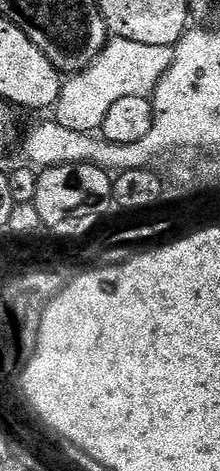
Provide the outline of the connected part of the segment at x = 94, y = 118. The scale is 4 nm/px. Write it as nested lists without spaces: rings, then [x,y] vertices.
[[[109,37],[108,43],[87,70],[79,70],[77,74],[63,79],[60,98],[54,107],[54,121],[62,124],[62,128],[70,128],[70,132],[90,134],[99,131],[106,120],[106,112],[110,112],[110,107],[118,100],[126,96],[151,98],[162,76],[170,68],[173,53],[170,46],[138,44],[138,40]]]

